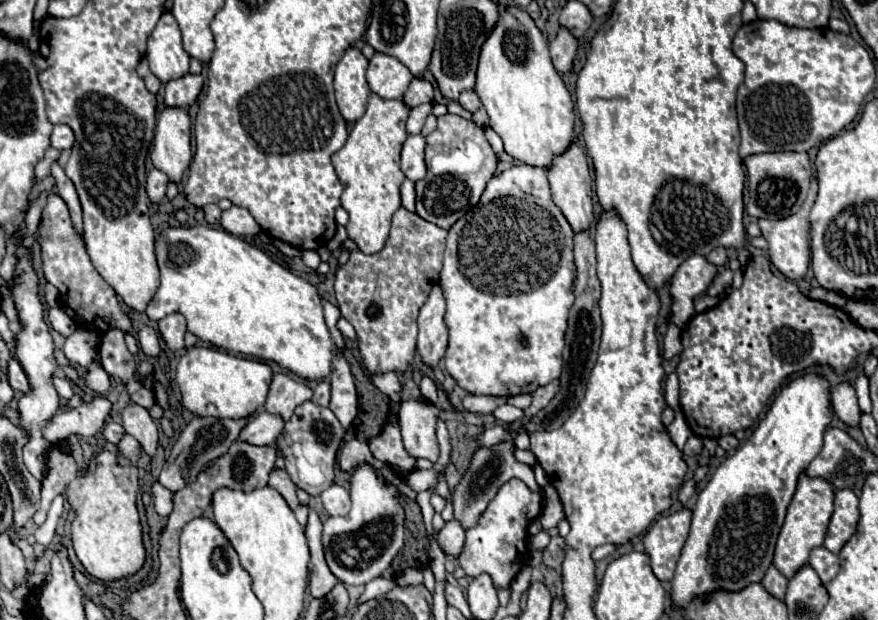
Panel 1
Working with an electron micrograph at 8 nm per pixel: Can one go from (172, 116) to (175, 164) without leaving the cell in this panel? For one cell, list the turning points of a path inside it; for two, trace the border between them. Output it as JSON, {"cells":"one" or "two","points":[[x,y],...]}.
{"cells":"one","points":[[170,140]]}

